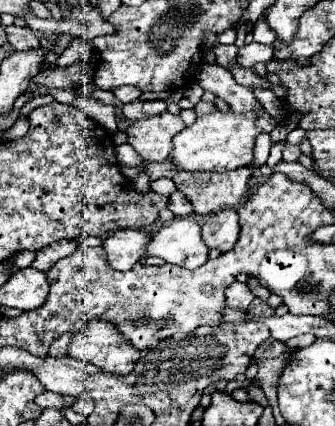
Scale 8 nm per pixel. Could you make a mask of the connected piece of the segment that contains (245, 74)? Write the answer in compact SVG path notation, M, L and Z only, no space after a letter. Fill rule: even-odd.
M229 66L229 72L233 74L235 82L247 88L271 88L271 84L267 82L267 78L261 78L253 68L243 68L243 66Z

